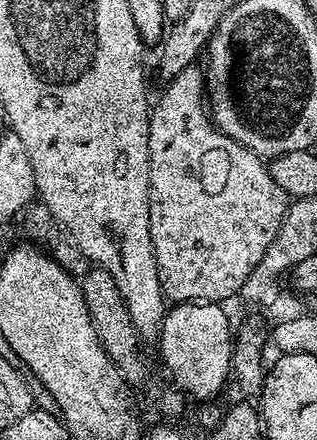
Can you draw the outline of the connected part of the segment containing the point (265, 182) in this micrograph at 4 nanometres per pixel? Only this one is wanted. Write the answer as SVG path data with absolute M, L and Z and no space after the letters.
M191 67L180 71L166 86L162 93L162 98L158 102L153 102L150 109L150 230L156 234L156 252L160 258L160 276L162 278L162 291L167 298L174 303L226 303L230 296L241 290L242 285L254 277L254 268L267 260L271 252L271 245L276 239L277 232L285 219L288 208L288 195L272 179L270 166L258 154L253 153L247 145L242 144L237 136L229 137L226 133L221 133L216 126L210 122L210 117L206 114L208 101L202 96L207 96L208 89L204 84L204 73L198 67Z

